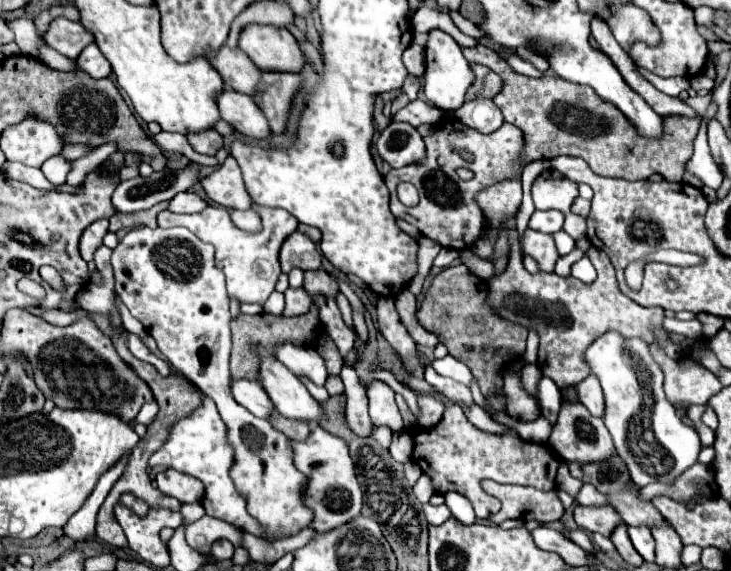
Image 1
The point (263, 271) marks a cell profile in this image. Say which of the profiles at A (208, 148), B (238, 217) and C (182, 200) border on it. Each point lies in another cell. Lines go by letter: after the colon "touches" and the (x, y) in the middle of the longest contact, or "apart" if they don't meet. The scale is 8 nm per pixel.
A: apart
B: touches (242, 228)
C: touches (186, 213)

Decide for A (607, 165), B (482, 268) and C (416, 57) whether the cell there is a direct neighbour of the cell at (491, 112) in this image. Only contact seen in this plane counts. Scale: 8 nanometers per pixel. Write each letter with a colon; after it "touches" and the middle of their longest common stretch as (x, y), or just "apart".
A: touches (498, 110)
B: apart
C: apart

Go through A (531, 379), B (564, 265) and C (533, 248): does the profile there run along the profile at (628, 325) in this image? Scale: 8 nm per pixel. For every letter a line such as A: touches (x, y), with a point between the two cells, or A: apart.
A: touches (539, 369)
B: touches (561, 276)
C: touches (547, 272)

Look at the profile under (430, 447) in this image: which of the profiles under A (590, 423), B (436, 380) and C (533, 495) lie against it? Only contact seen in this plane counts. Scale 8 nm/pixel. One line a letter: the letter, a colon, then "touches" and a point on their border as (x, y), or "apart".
A: touches (557, 454)
B: touches (457, 403)
C: touches (507, 483)

